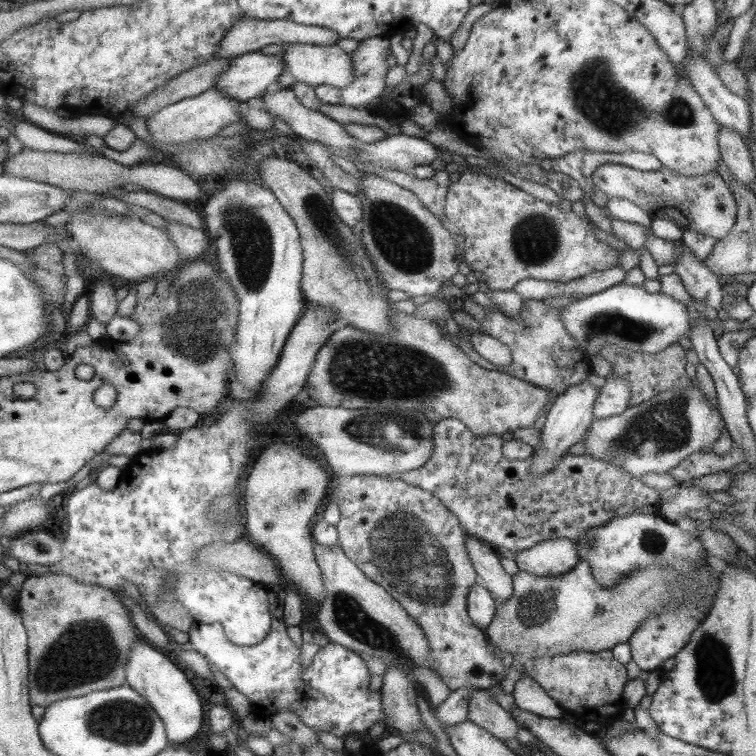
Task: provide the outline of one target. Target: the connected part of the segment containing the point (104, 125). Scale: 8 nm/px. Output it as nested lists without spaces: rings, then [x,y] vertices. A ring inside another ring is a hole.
[[[24,102],[21,113],[24,113],[25,119],[42,127],[46,130],[54,131],[56,134],[64,134],[75,140],[86,140],[89,136],[106,136],[114,126],[118,124],[117,120],[110,116],[74,116],[71,119],[59,116],[57,113],[47,110],[41,112],[38,104]]]

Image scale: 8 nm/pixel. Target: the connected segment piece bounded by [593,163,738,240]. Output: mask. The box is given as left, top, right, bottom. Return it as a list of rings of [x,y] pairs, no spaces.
[[[604,163],[594,171],[593,184],[608,198],[624,198],[642,207],[652,220],[663,218],[676,223],[683,231],[694,230],[699,235],[723,239],[737,219],[737,202],[730,186],[718,172],[700,176],[684,176],[662,166],[656,171],[641,171],[626,165]]]

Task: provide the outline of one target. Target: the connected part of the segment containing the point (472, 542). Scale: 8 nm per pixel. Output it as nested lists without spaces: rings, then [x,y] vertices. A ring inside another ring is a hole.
[[[473,535],[466,536],[466,549],[479,581],[484,583],[498,604],[506,602],[514,592],[513,576],[504,571],[500,551]]]

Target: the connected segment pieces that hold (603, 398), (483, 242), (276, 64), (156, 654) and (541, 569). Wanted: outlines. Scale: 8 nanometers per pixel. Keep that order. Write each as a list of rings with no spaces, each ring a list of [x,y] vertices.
[[[610,375],[598,392],[593,416],[606,419],[624,413],[629,408],[628,398],[630,398],[628,380],[618,375]]]
[[[466,169],[459,174],[458,181],[450,183],[444,214],[464,234],[464,260],[468,267],[472,271],[482,272],[484,282],[494,291],[512,291],[518,282],[526,278],[568,283],[590,272],[619,266],[620,250],[596,239],[594,231],[597,227],[588,217],[578,216],[572,209],[562,211],[556,198],[547,201],[536,199],[508,181],[484,173]]]
[[[261,51],[247,52],[234,57],[228,70],[212,87],[232,95],[232,99],[249,101],[264,94],[264,90],[279,85],[278,78],[284,66],[282,53],[266,55]]]
[[[140,637],[134,641],[126,661],[126,680],[160,715],[170,743],[184,743],[198,734],[204,720],[204,706],[200,694],[183,669],[178,668],[164,653]]]
[[[550,539],[516,553],[515,561],[520,571],[554,577],[572,570],[581,562],[581,557],[575,540]]]

